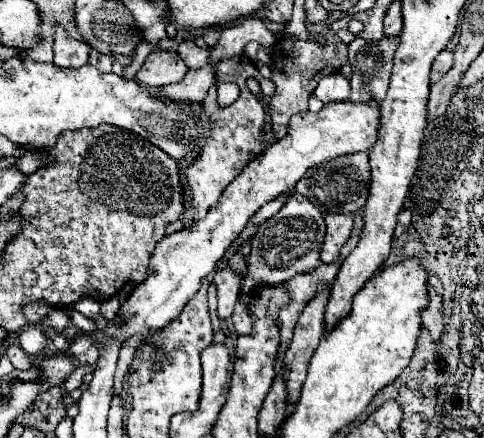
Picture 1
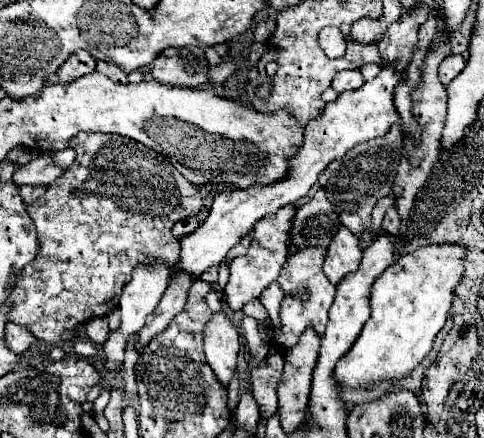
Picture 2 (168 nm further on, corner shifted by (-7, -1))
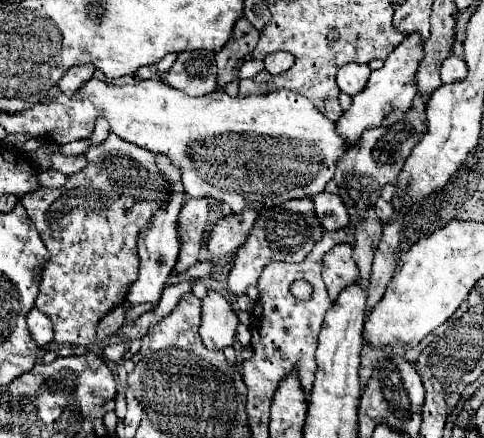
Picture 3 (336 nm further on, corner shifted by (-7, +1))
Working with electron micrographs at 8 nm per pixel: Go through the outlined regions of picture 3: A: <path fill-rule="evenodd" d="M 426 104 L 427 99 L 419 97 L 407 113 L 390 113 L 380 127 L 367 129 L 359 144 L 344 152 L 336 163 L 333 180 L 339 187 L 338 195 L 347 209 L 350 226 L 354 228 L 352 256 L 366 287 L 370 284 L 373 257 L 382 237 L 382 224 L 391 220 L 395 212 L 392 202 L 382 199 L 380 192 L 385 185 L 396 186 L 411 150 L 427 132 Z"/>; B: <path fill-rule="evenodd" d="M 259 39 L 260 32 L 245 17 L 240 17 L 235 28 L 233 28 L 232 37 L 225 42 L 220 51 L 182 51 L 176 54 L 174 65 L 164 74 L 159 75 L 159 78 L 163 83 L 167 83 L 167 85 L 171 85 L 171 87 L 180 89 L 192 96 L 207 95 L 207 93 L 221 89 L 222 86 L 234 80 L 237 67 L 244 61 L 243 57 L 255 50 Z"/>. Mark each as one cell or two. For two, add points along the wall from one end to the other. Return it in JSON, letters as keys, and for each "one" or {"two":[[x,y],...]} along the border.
{"A":{"two":[[379,195],[374,203],[374,212],[381,224]]},"B":{"two":[[214,52],[213,58],[217,70],[215,79],[219,88]]}}

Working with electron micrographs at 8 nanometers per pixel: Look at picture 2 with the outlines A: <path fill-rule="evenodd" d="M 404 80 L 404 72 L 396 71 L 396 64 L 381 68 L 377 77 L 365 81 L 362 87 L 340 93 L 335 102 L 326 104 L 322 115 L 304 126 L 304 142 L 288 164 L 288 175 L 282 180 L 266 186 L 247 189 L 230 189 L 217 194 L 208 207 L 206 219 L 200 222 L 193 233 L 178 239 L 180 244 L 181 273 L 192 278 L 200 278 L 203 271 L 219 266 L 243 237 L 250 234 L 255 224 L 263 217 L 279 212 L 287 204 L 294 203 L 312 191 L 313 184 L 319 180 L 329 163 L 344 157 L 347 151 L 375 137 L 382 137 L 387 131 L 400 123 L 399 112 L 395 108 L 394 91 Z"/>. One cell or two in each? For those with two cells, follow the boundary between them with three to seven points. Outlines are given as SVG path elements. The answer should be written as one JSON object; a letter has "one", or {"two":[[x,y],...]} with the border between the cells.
{"A":"one"}

